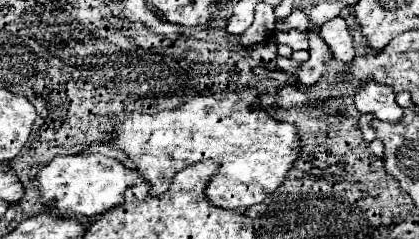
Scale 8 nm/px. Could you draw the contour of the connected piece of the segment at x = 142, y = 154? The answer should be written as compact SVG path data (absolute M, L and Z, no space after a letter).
M245 89L239 93L219 91L213 95L195 95L193 99L189 99L187 103L183 103L173 111L159 111L153 115L135 111L121 117L99 117L99 121L105 135L111 137L109 145L113 149L123 151L129 157L129 161L135 165L135 169L143 175L143 179L151 183L151 195L165 193L165 185L179 169L191 163L213 159L219 161L221 167L209 181L209 187L205 187L207 201L223 209L245 213L247 207L261 203L271 191L275 191L287 179L287 171L293 165L293 161L299 157L299 145L301 145L295 125L281 123L269 117L261 109L257 95L259 93L255 89Z

